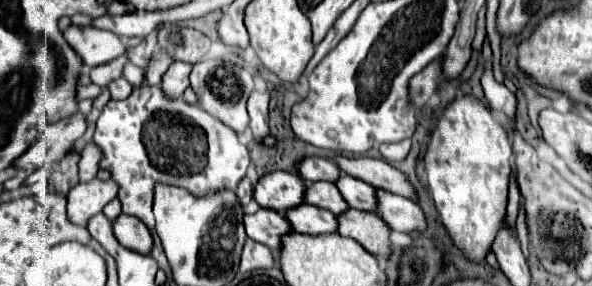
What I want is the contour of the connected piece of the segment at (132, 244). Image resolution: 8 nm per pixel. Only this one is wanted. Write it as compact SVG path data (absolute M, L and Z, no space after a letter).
M121 213L113 221L113 235L123 247L127 247L131 251L137 251L141 255L149 255L149 251L151 251L151 245L153 245L151 233L145 227L145 223L141 223L133 215Z

